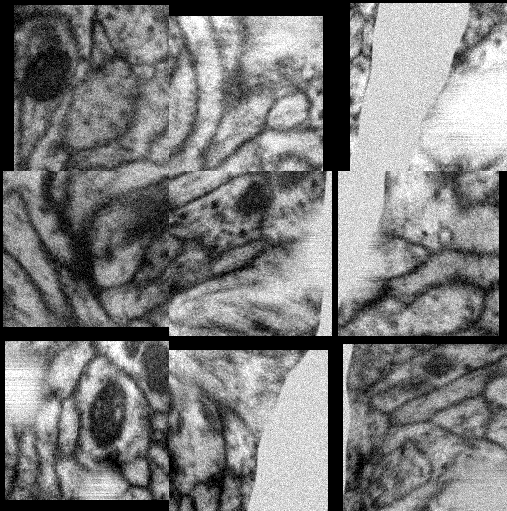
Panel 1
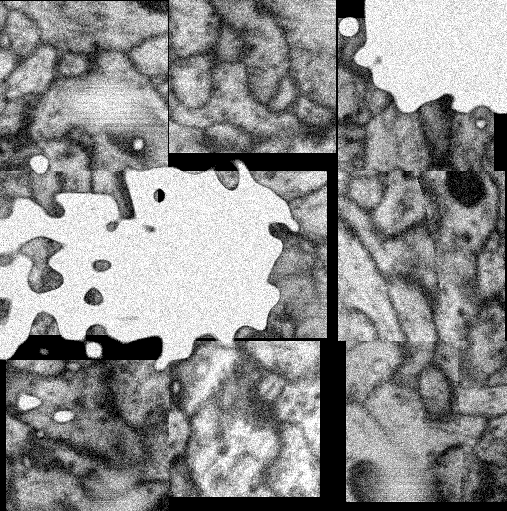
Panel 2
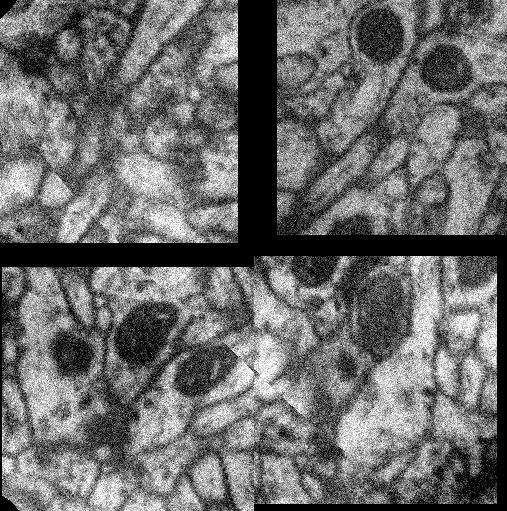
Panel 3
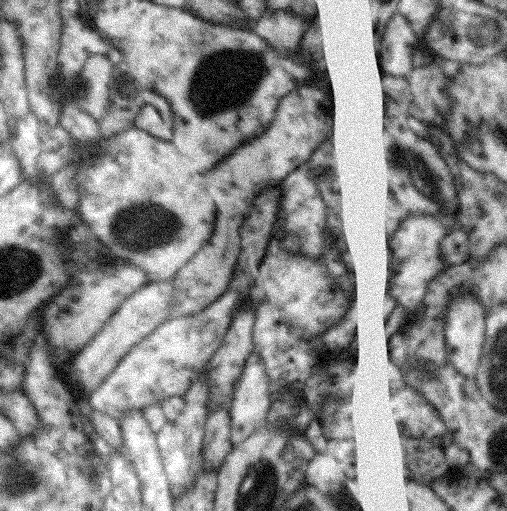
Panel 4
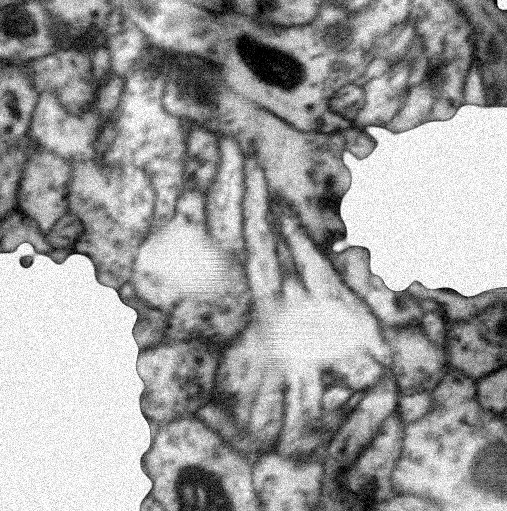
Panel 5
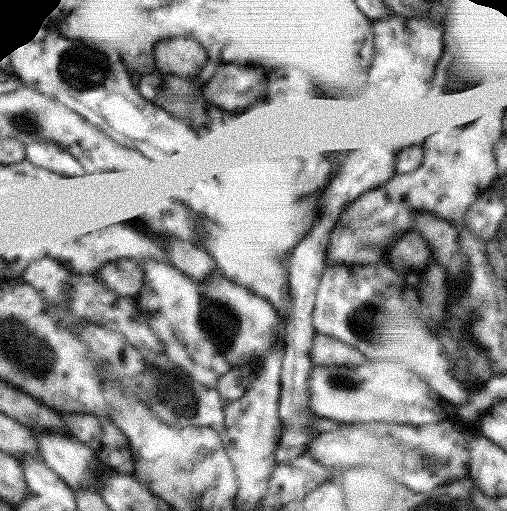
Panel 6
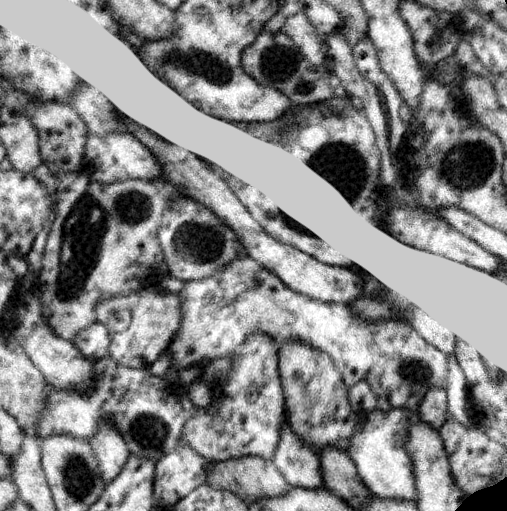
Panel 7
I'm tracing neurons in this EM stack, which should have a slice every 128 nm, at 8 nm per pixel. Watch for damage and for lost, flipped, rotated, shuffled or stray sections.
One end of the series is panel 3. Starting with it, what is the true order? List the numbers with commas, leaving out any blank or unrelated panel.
3, 6, 2, 5, 4, 7, 1

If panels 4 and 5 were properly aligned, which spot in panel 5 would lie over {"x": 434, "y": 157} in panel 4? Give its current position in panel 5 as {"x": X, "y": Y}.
{"x": 103, "y": 143}

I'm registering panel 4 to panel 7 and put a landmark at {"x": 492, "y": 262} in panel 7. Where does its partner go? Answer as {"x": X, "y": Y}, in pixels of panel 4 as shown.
{"x": 46, "y": 377}

